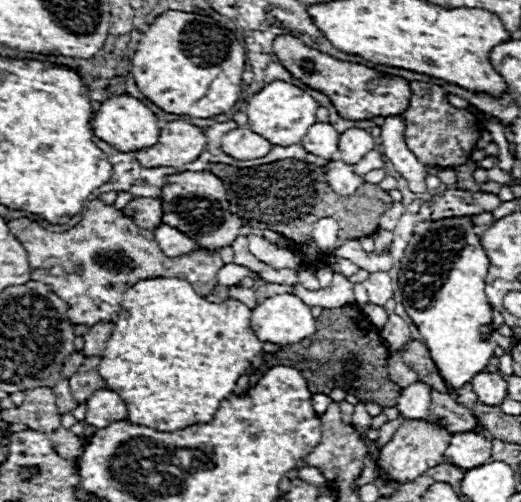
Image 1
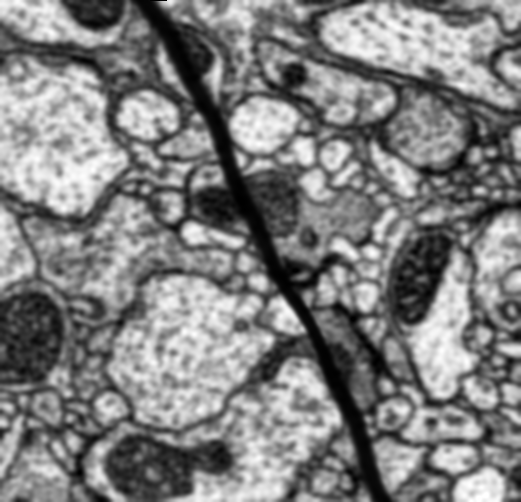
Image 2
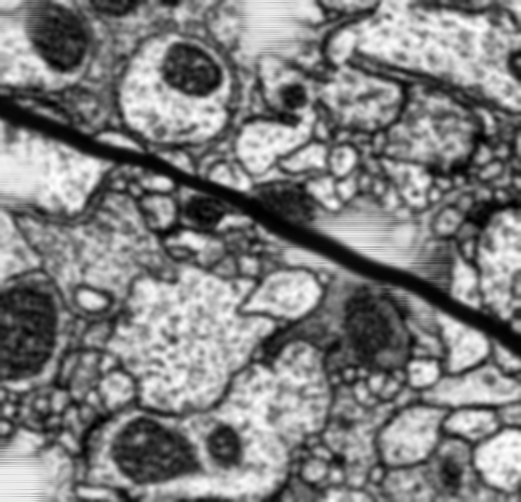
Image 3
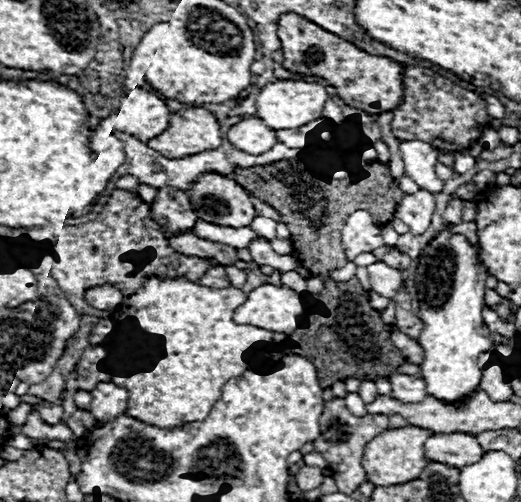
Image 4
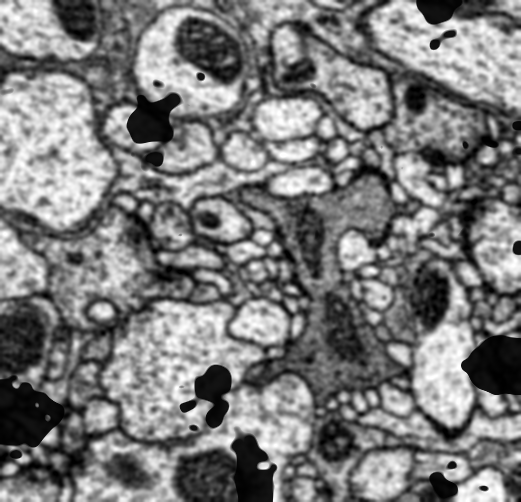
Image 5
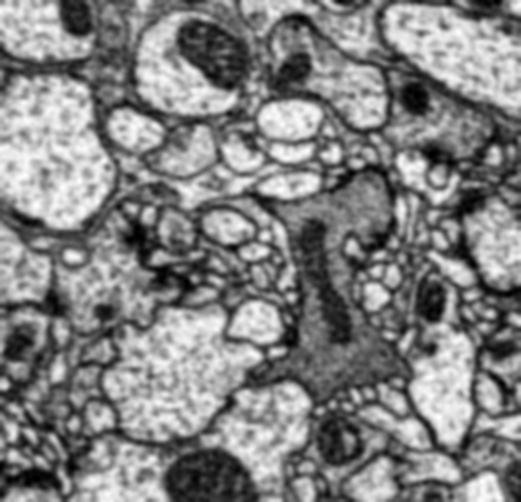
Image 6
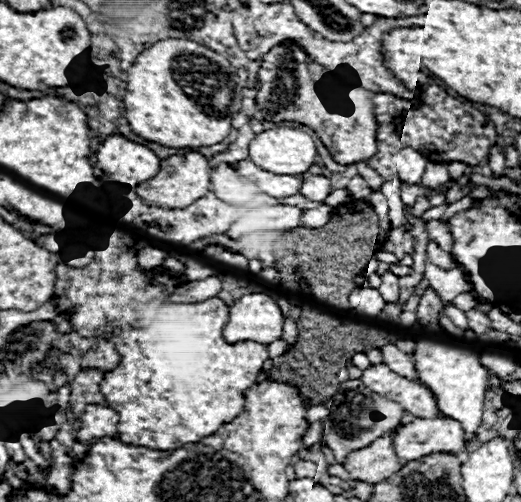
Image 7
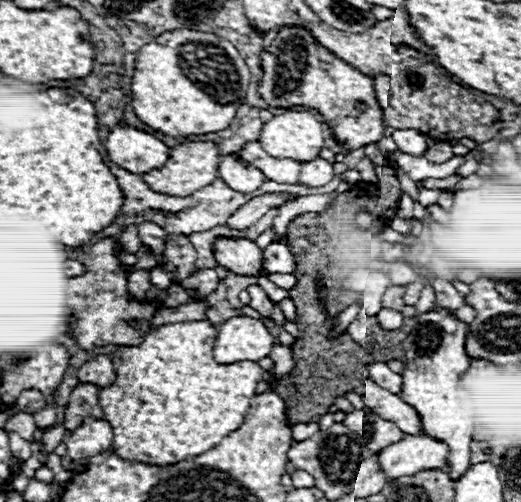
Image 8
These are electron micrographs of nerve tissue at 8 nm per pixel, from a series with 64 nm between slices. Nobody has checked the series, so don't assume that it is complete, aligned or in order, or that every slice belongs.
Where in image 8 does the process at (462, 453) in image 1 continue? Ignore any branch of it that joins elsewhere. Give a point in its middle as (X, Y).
(412, 454)

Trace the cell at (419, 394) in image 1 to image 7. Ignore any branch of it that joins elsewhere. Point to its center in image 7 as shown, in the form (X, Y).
(404, 365)

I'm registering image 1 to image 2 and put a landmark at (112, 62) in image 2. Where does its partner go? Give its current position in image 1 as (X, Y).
(94, 71)

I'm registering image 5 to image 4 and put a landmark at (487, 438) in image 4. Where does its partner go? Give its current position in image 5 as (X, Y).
(480, 452)

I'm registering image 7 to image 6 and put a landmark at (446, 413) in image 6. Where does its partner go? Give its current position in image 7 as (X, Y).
(458, 376)

